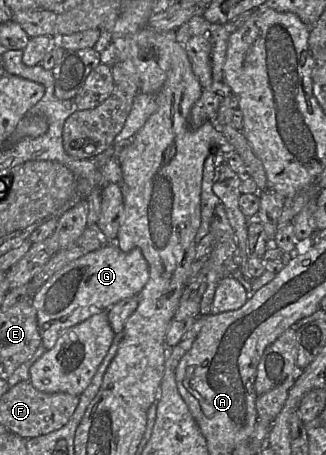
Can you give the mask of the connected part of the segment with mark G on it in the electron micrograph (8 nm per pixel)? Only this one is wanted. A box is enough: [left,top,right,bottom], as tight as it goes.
[31,243,148,350]

